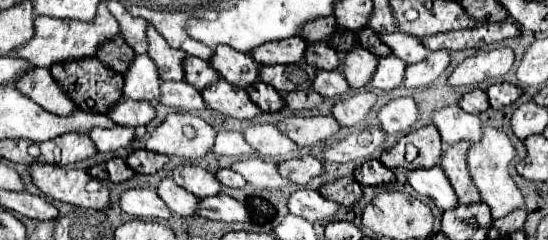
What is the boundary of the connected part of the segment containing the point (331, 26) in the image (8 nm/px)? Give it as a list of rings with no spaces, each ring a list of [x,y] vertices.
[[[321,17],[321,19],[313,19],[313,21],[307,21],[303,27],[301,27],[301,37],[307,41],[307,43],[315,43],[315,41],[327,41],[329,35],[335,31],[337,23],[333,17]]]

